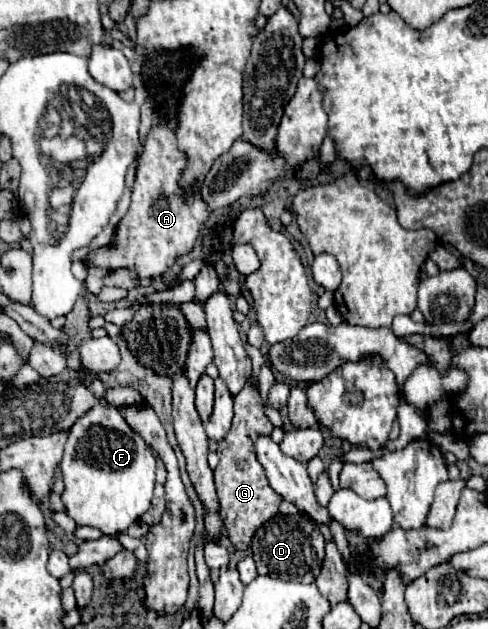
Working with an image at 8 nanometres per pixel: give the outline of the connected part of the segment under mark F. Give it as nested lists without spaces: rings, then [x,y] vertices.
[[[95,377],[87,383],[91,393],[97,399],[97,405],[93,405],[81,419],[75,421],[75,425],[69,429],[71,437],[65,445],[65,455],[61,461],[65,491],[61,495],[65,503],[65,511],[69,517],[77,521],[77,525],[89,525],[97,527],[103,533],[123,533],[131,523],[135,523],[143,513],[151,507],[151,497],[155,489],[155,457],[151,449],[145,445],[141,435],[131,431],[131,427],[125,423],[121,411],[107,403],[105,399],[105,385]]]

